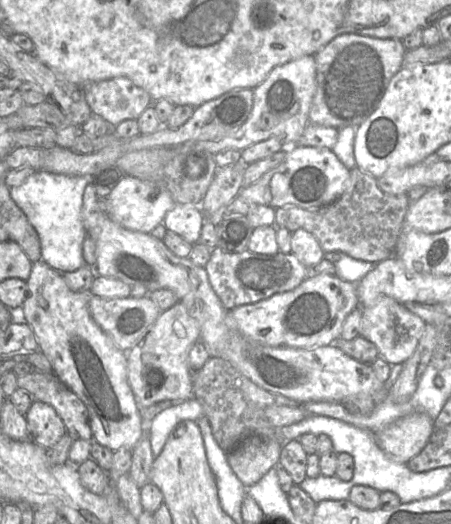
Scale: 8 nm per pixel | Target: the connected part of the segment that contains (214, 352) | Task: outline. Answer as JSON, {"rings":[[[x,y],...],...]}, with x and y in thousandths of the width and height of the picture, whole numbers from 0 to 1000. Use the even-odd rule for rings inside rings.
{"rings":[[[204,349],[186,363],[182,422],[191,448],[213,466],[213,525],[264,532],[288,546],[315,544],[330,557],[361,550],[381,553],[419,601],[439,613],[443,651],[466,679],[503,687],[572,737],[667,773],[683,767],[754,767],[769,756],[796,750],[827,754],[851,740],[851,729],[836,723],[823,695],[789,689],[743,658],[694,666],[594,660],[552,651],[512,630],[503,618],[506,592],[472,553],[457,513],[432,506],[421,492],[390,489],[359,458],[251,424],[220,397],[217,372]]]}

